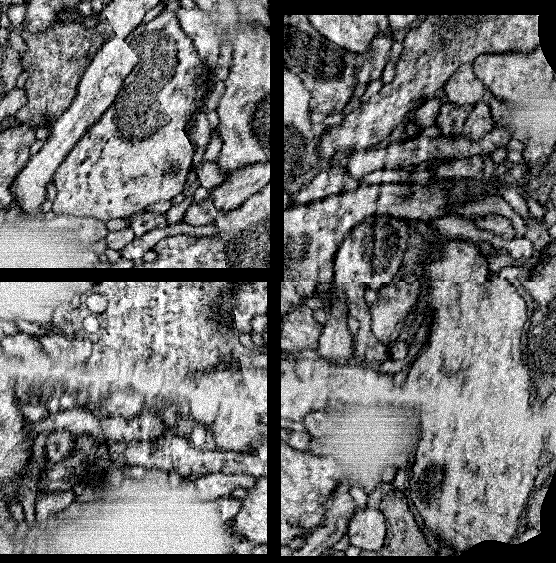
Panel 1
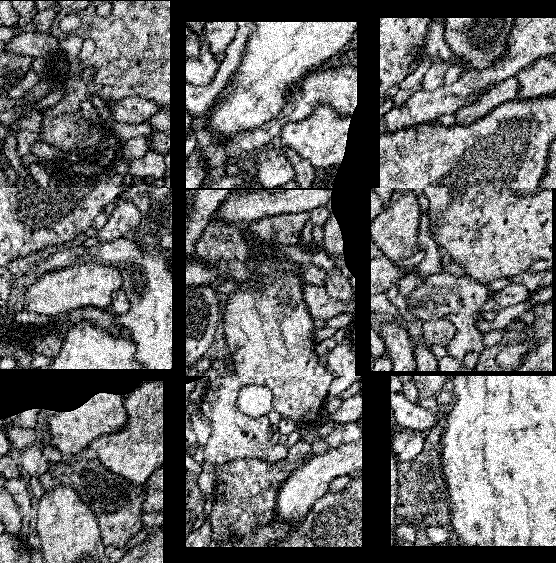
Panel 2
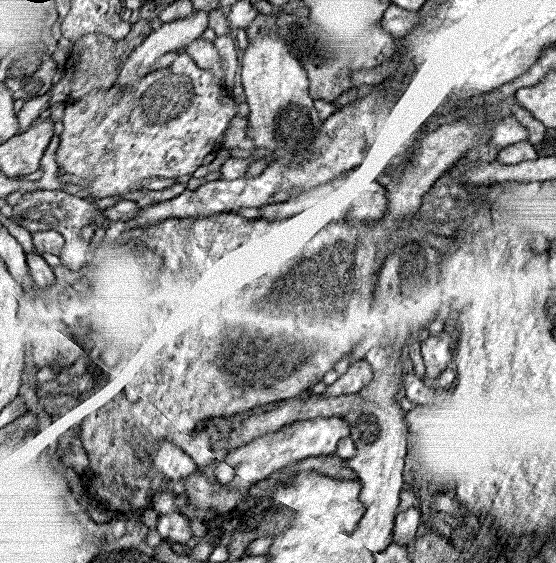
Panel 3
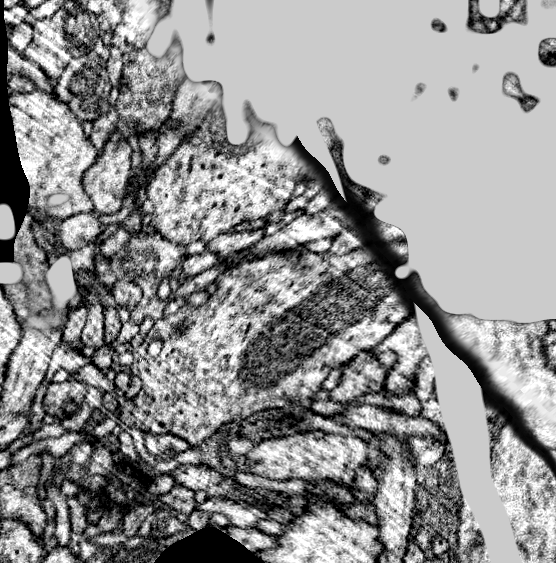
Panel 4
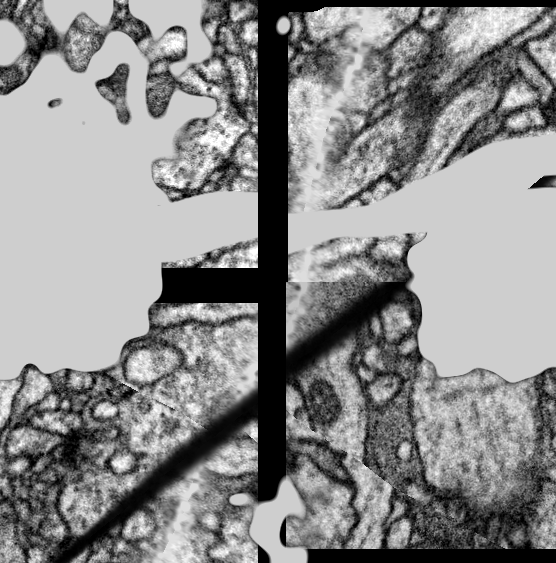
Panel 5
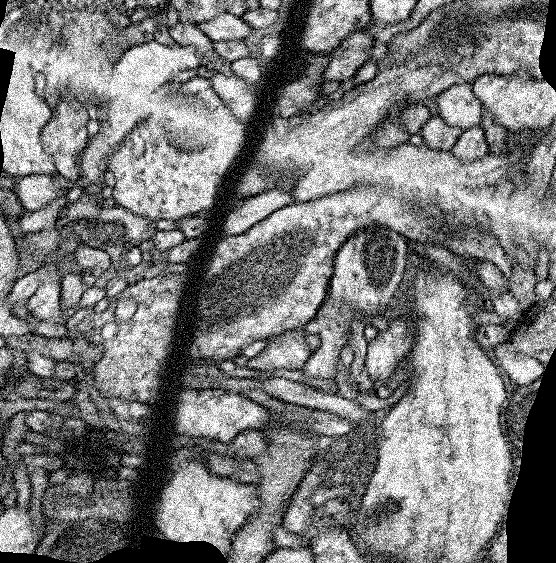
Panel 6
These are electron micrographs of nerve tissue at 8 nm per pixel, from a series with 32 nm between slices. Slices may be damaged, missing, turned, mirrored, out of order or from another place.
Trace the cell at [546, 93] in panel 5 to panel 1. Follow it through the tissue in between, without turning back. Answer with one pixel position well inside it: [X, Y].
[501, 112]

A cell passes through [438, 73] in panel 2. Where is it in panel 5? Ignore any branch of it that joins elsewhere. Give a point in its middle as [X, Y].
[241, 185]

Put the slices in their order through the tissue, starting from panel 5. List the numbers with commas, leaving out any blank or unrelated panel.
5, 3, 2, 4, 6, 1

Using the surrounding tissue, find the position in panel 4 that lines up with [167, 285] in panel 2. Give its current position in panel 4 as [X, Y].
[409, 464]

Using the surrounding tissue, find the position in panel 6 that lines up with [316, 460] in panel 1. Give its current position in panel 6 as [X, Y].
[233, 490]

